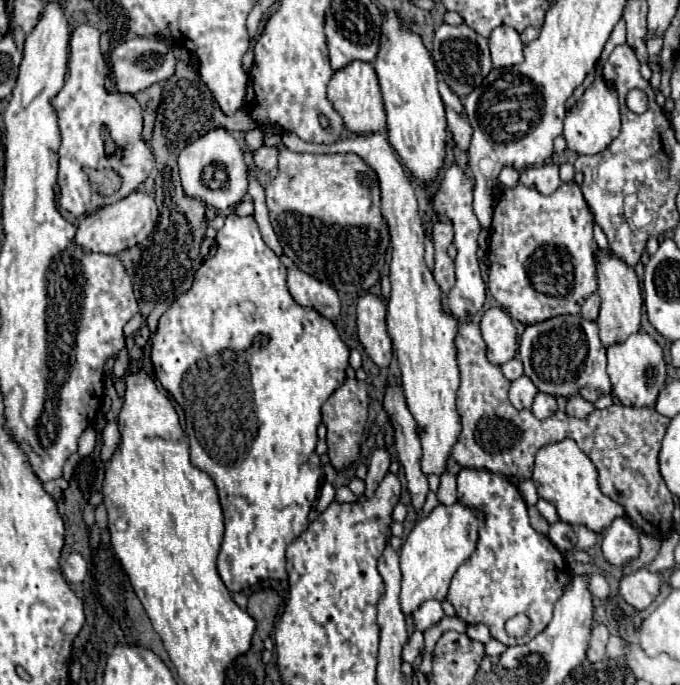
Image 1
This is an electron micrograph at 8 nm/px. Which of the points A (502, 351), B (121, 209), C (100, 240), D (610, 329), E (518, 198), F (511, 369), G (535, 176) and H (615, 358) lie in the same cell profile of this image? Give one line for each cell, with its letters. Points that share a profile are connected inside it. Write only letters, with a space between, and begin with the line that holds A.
A
B C
D
E
F
G
H

